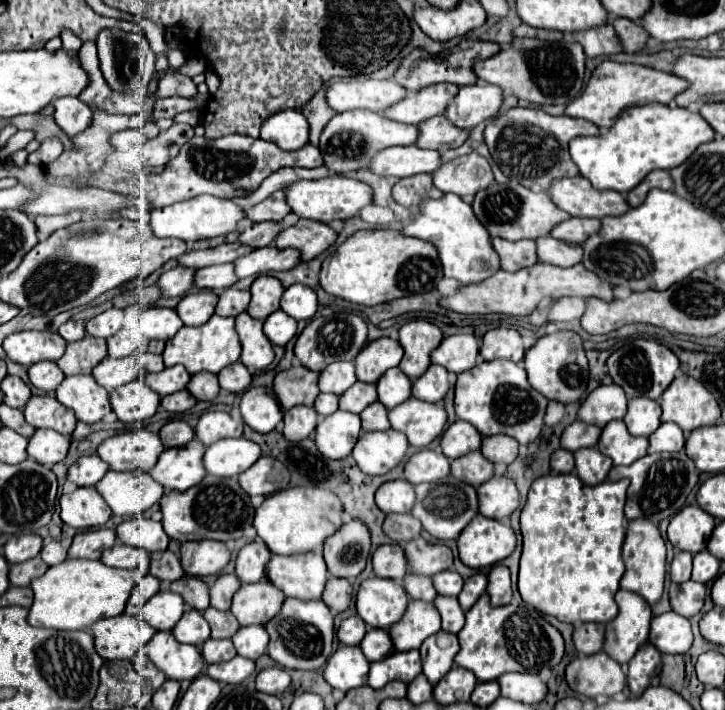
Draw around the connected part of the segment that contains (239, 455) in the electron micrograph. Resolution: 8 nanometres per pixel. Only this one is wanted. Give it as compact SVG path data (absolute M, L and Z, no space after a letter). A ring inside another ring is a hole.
M239 437L239 439L221 439L215 445L209 445L205 451L205 469L217 477L233 477L249 469L261 457L257 443Z

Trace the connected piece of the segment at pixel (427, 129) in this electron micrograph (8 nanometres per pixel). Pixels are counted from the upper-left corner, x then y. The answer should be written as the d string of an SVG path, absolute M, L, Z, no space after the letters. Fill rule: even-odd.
M437 115L419 123L419 131L421 135L417 145L421 149L435 149L435 151L447 151L459 147L469 137L467 129L451 125L451 121L445 115Z

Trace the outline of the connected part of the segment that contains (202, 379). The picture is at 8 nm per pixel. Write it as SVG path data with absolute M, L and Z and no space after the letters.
M207 371L195 373L187 385L187 389L193 393L195 399L199 401L213 401L219 393L219 383L217 383L217 375L211 375Z

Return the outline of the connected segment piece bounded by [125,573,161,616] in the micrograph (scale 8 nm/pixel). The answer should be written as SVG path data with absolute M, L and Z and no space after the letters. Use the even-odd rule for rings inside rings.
M149 573L143 575L143 579L135 585L133 595L131 595L129 601L127 601L125 613L130 616L136 616L143 605L145 605L155 593L159 593L159 589L161 589L161 581L159 581L157 577L149 575Z

